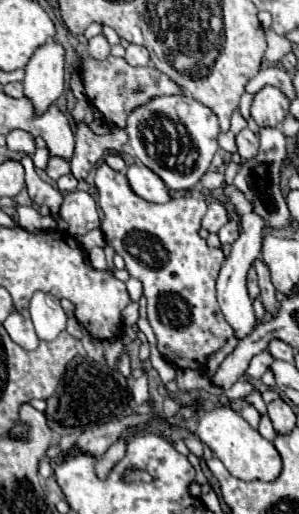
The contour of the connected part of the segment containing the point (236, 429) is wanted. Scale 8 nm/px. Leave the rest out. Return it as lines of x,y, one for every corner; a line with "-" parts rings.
214,408
206,414
200,416
198,420
198,438
208,444
218,460
230,470
232,476
240,480
264,480
264,482
274,482
280,472
282,472
282,458
274,444
266,438
260,436
258,430
250,428
250,424
232,408

